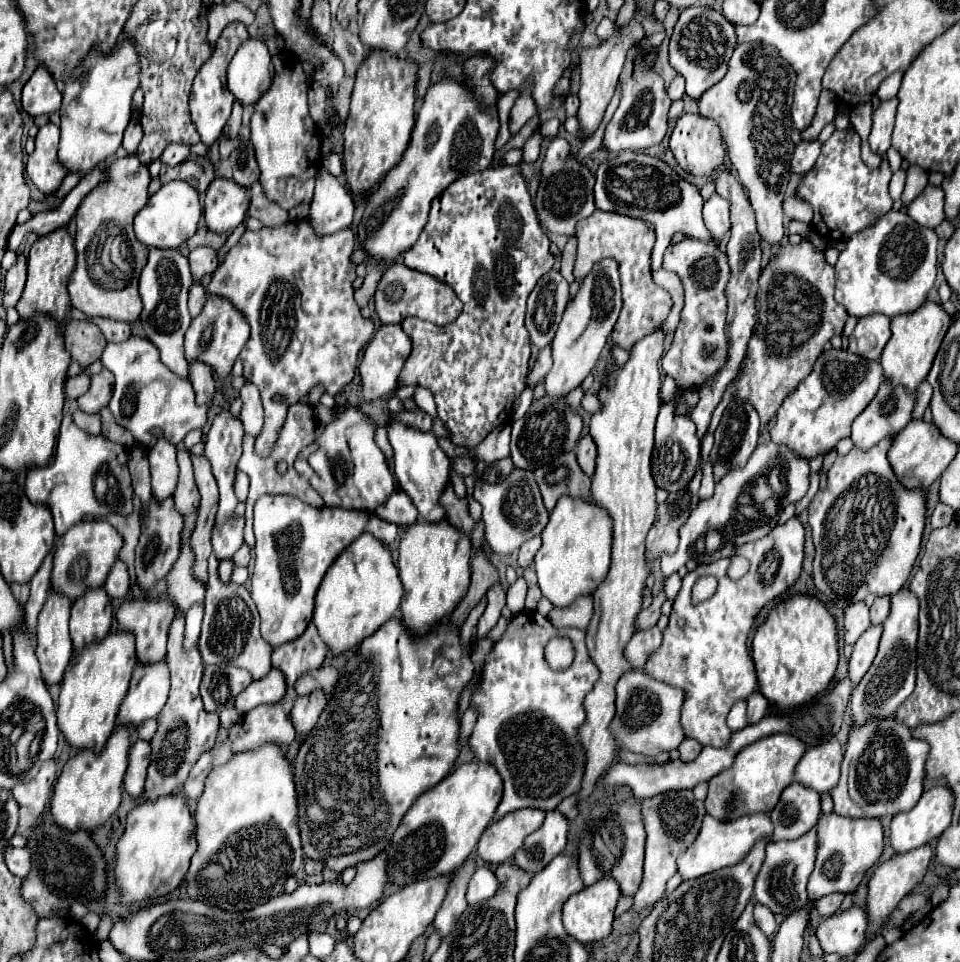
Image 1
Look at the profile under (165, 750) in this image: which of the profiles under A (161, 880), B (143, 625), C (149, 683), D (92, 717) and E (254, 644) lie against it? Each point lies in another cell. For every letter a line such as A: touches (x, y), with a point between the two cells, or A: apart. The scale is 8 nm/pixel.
A: touches (163, 796)
B: touches (167, 635)
C: touches (169, 687)
D: apart
E: touches (200, 655)

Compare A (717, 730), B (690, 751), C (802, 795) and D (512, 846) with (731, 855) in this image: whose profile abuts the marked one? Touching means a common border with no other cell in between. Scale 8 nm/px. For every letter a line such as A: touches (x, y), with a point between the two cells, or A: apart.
A: apart
B: apart
C: touches (772, 826)
D: apart

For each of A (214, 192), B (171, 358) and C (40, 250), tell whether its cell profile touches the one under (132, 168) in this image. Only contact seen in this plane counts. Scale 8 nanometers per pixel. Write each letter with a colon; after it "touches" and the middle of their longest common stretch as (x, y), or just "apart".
A: apart
B: touches (138, 283)
C: touches (71, 273)

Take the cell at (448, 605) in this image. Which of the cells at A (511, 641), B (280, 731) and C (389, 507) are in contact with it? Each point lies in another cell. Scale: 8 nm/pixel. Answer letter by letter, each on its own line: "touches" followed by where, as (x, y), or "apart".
A: apart
B: apart
C: touches (412, 523)

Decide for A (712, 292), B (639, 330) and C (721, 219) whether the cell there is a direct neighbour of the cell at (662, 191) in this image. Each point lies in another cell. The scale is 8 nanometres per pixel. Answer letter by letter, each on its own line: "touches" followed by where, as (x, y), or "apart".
A: touches (699, 240)
B: touches (644, 222)
C: touches (704, 223)

